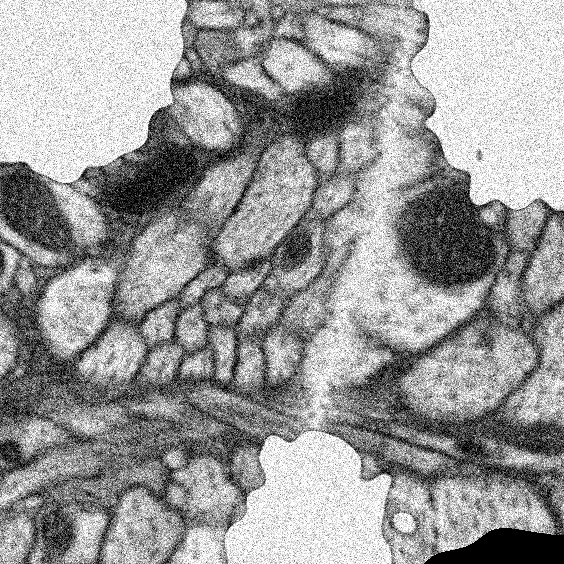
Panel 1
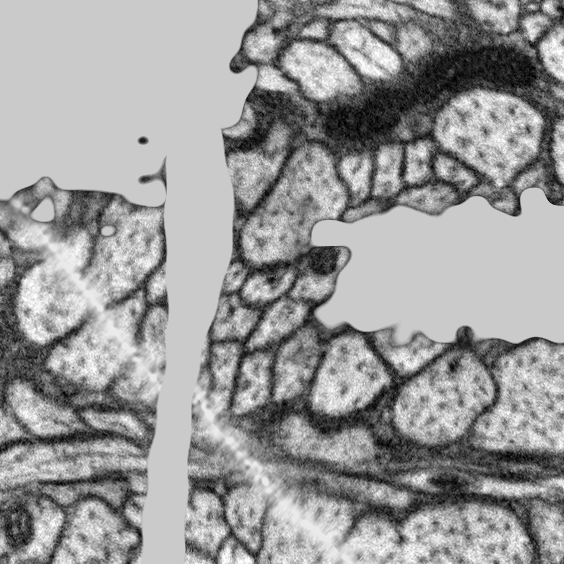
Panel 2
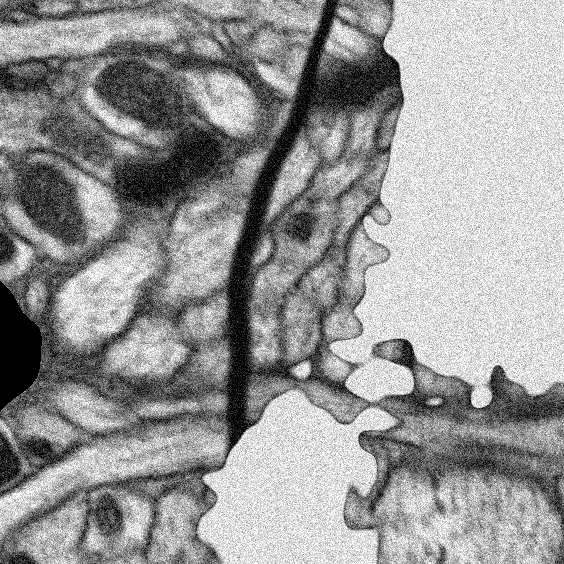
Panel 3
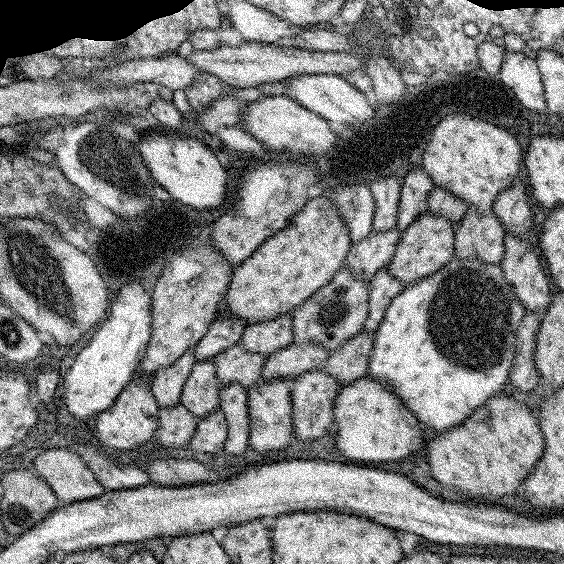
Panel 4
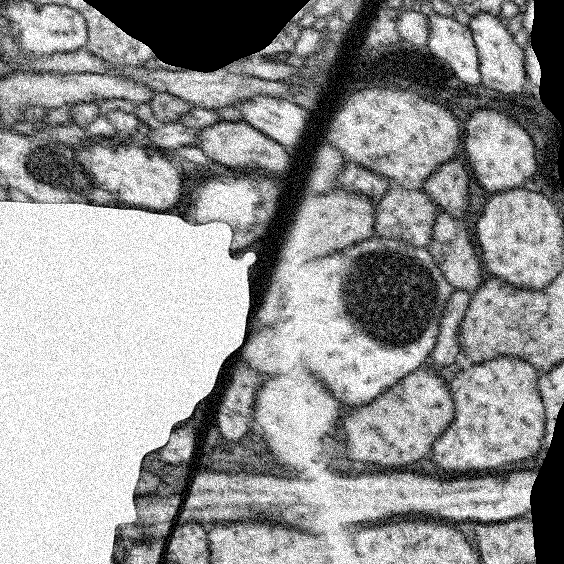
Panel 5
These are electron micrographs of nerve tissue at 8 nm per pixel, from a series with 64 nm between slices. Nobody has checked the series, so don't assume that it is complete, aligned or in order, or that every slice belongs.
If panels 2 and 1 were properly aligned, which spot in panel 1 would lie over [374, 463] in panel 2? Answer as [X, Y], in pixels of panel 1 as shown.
[391, 424]

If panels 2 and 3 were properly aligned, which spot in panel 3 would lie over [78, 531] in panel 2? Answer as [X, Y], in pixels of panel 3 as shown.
[166, 526]

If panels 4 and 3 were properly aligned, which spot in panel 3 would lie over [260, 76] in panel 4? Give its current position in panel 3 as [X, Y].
[288, 24]

